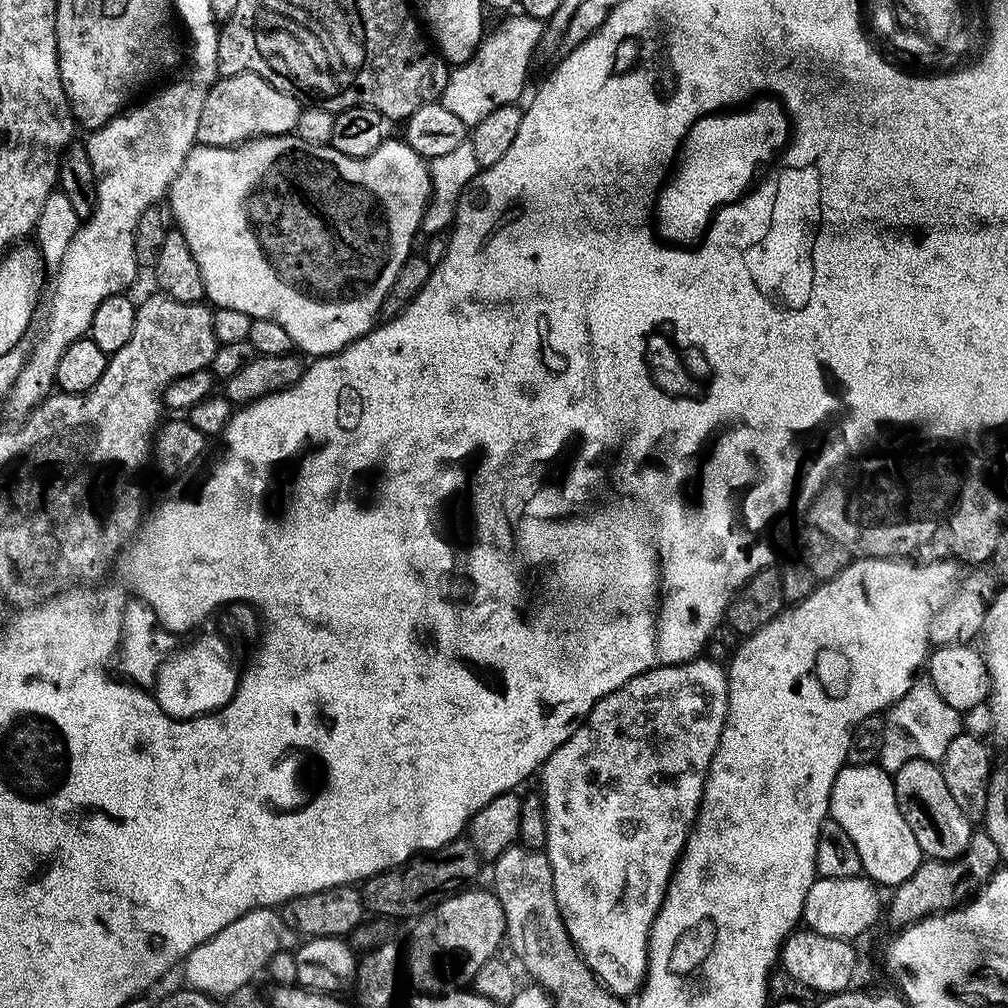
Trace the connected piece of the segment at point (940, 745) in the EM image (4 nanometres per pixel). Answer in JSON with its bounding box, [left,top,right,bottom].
[879,680,963,773]

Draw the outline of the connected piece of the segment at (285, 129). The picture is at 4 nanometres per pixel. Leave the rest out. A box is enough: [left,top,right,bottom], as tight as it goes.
[196,72,301,148]

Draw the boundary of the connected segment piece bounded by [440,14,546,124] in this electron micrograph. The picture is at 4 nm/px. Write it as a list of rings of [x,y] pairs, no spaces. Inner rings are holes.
[[[515,15],[504,19],[493,31],[491,29],[471,59],[449,73],[440,103],[447,108],[462,110],[465,123],[476,123],[496,107],[521,99],[528,64],[536,46],[544,38],[546,26],[532,16]]]

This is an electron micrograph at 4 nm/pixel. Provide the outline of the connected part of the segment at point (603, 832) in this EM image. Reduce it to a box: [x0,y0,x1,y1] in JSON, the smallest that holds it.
[538,658,729,998]

